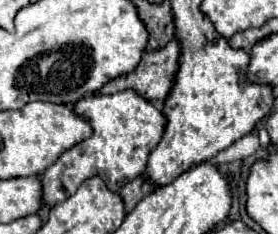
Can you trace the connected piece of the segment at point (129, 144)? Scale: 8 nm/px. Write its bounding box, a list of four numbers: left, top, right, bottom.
[43,89,165,209]

